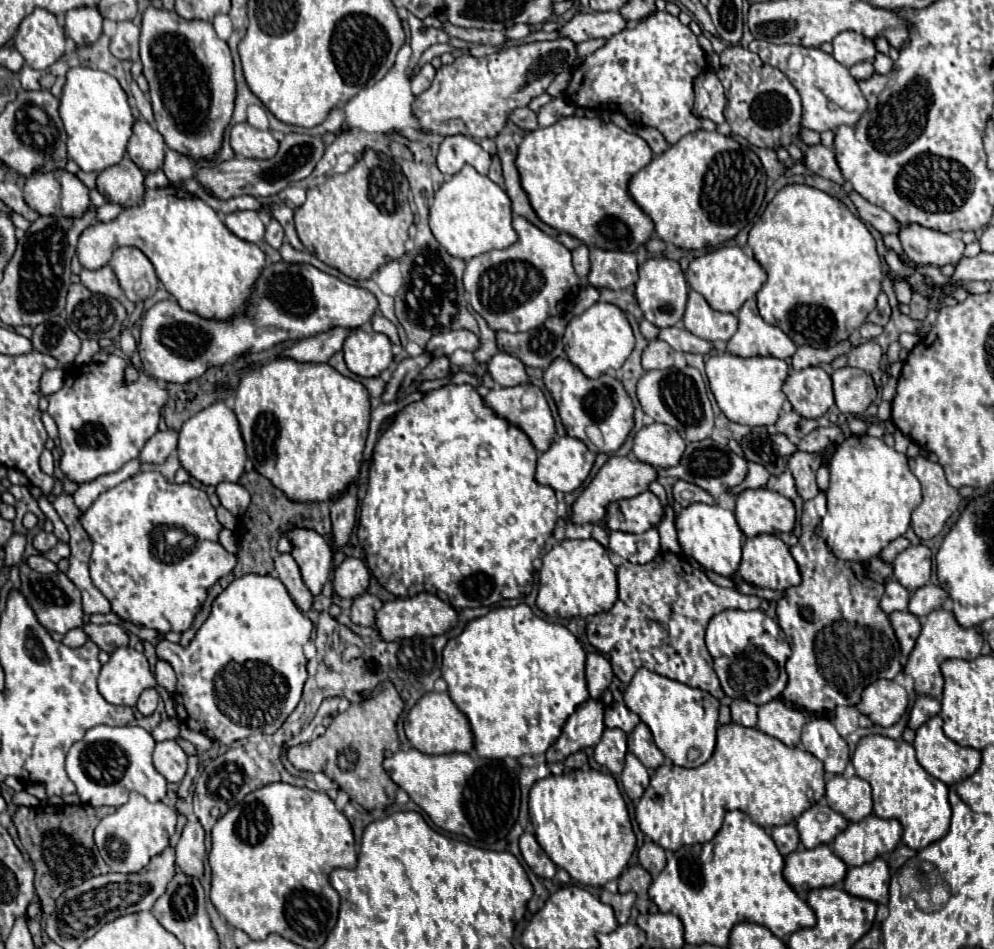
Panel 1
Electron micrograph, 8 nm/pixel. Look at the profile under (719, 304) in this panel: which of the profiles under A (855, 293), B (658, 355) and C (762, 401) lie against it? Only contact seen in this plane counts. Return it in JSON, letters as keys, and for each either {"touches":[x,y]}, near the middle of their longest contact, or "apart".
{"A":{"touches":[761,268]},"B":"apart","C":"apart"}

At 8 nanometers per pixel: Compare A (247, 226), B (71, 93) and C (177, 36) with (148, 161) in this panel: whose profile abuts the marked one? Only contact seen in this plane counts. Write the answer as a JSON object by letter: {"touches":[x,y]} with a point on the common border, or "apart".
{"A":"apart","B":{"touches":[130,136]},"C":{"touches":[161,136]}}

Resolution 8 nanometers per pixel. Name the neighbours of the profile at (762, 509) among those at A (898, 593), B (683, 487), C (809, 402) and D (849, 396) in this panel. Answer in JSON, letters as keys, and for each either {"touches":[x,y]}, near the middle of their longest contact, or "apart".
{"A":"apart","B":"apart","C":"apart","D":"apart"}

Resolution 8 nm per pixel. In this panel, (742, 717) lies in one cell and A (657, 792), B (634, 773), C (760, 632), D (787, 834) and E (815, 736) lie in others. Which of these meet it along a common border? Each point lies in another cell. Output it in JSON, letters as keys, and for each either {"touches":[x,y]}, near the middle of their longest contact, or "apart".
{"A":{"touches":[743,725]},"B":"apart","C":{"touches":[746,700]},"D":"apart","E":"apart"}

